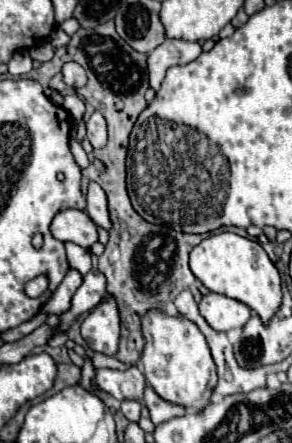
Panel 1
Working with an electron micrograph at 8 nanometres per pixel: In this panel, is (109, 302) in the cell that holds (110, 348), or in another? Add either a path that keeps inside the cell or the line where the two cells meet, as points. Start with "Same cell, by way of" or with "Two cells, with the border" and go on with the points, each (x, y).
Same cell, by way of (113, 325)

